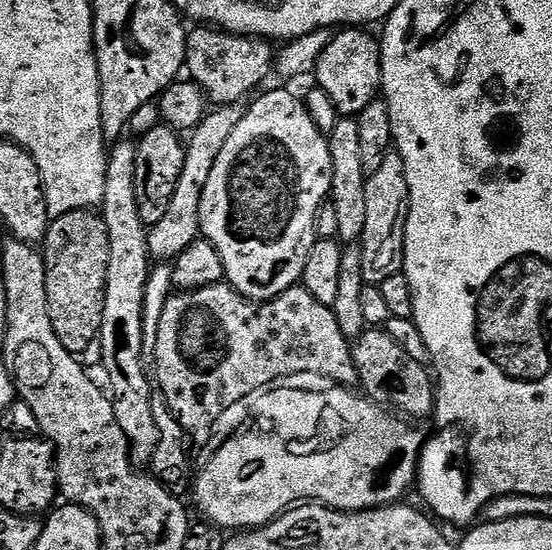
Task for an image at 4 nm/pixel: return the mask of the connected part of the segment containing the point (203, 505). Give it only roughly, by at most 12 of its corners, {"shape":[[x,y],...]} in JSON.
{"shape":[[275,385],[193,479],[206,522],[389,507],[425,435],[343,385]]}

